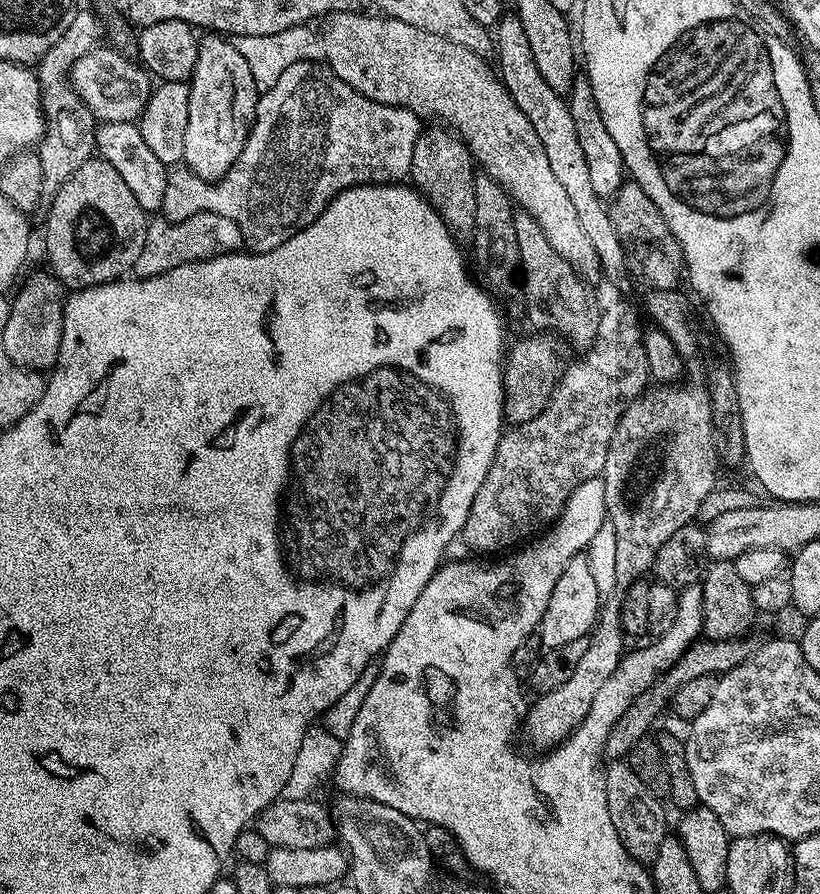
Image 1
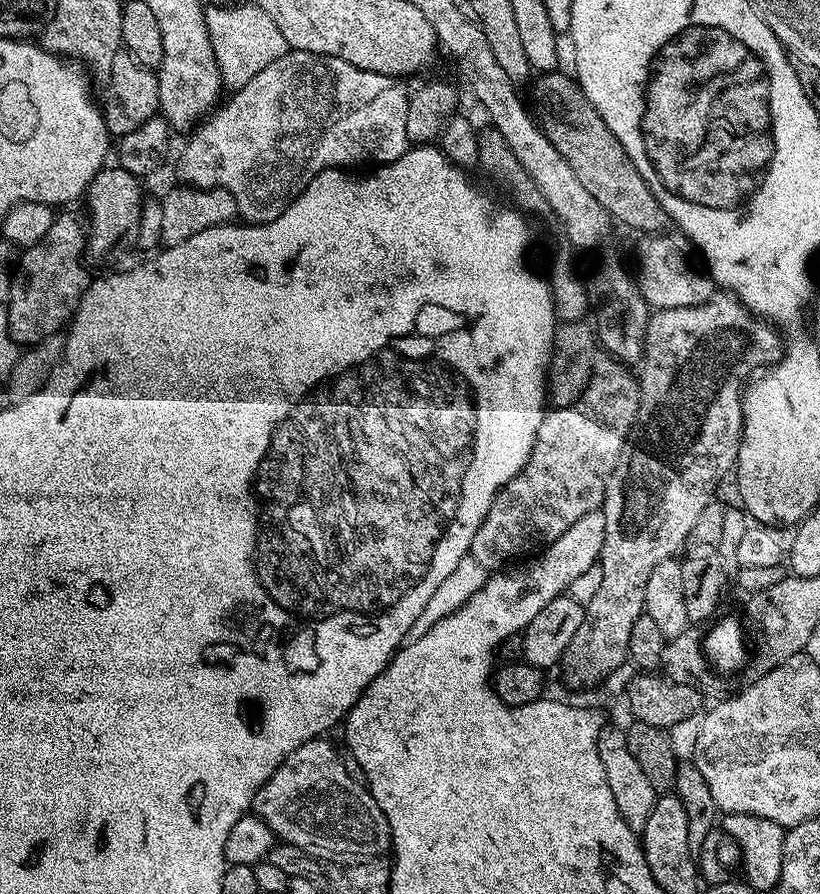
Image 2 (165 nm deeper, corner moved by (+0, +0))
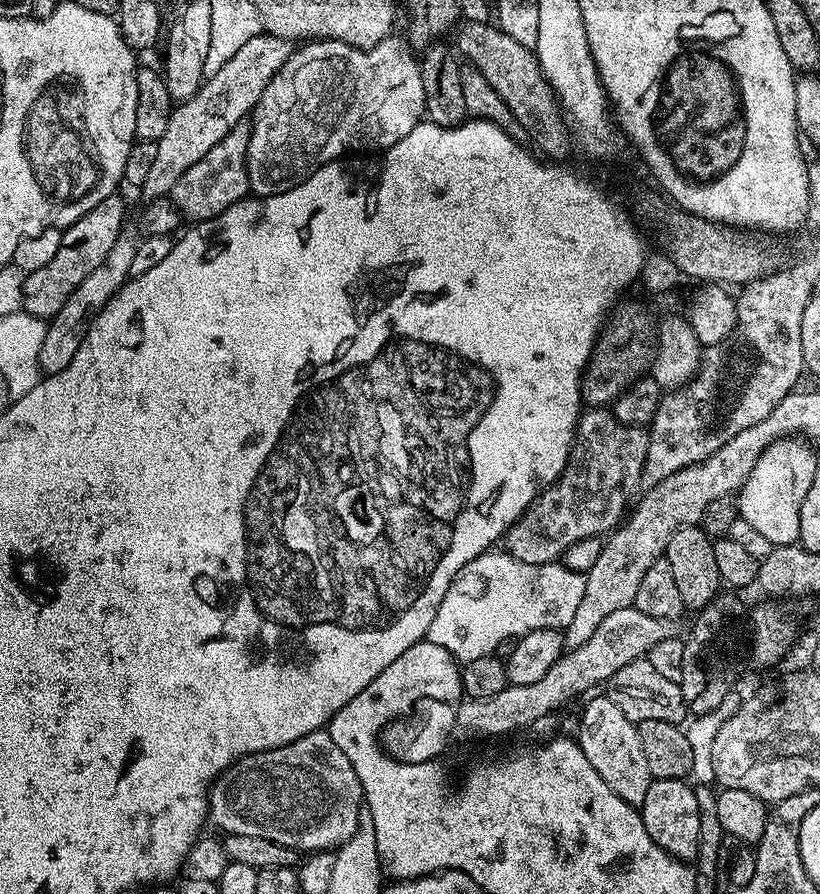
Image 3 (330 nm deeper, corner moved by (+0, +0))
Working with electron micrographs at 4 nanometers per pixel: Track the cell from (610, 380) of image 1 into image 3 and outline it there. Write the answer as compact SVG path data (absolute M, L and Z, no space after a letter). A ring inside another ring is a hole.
M607 407L588 408L578 422L576 438L572 441L572 452L568 455L560 477L549 488L544 489L535 502L509 526L506 533L507 552L522 562L554 564L576 542L611 533L625 519L626 509L629 507L628 499L637 495L636 487L644 480L647 453L648 432L643 427L623 424Z

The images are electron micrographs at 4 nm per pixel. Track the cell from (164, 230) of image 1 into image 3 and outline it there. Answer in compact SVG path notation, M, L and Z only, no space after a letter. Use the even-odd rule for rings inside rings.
M247 123L236 124L234 130L230 130L230 134L226 134L226 138L218 142L218 146L214 146L214 150L209 150L206 158L194 162L194 166L190 166L186 174L178 178L170 199L185 221L199 222L220 216L227 208L249 195L246 158L251 133L251 127Z

